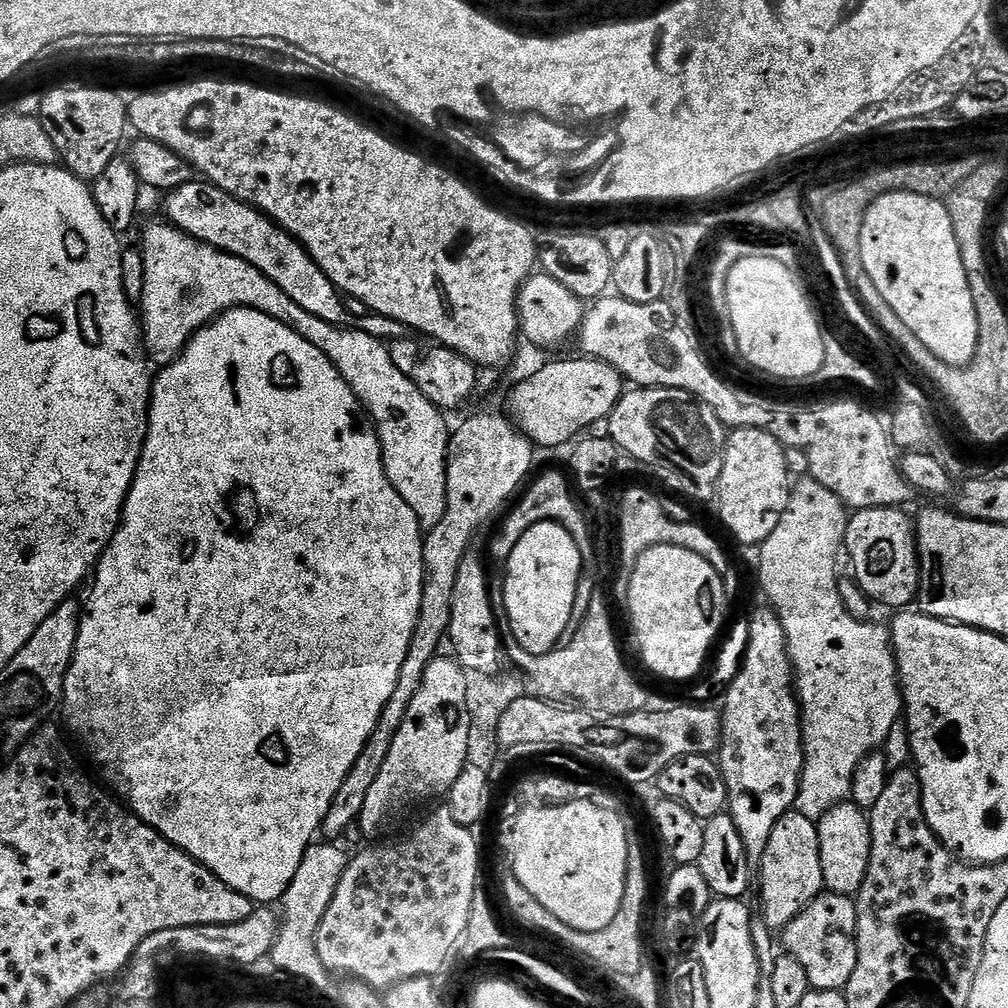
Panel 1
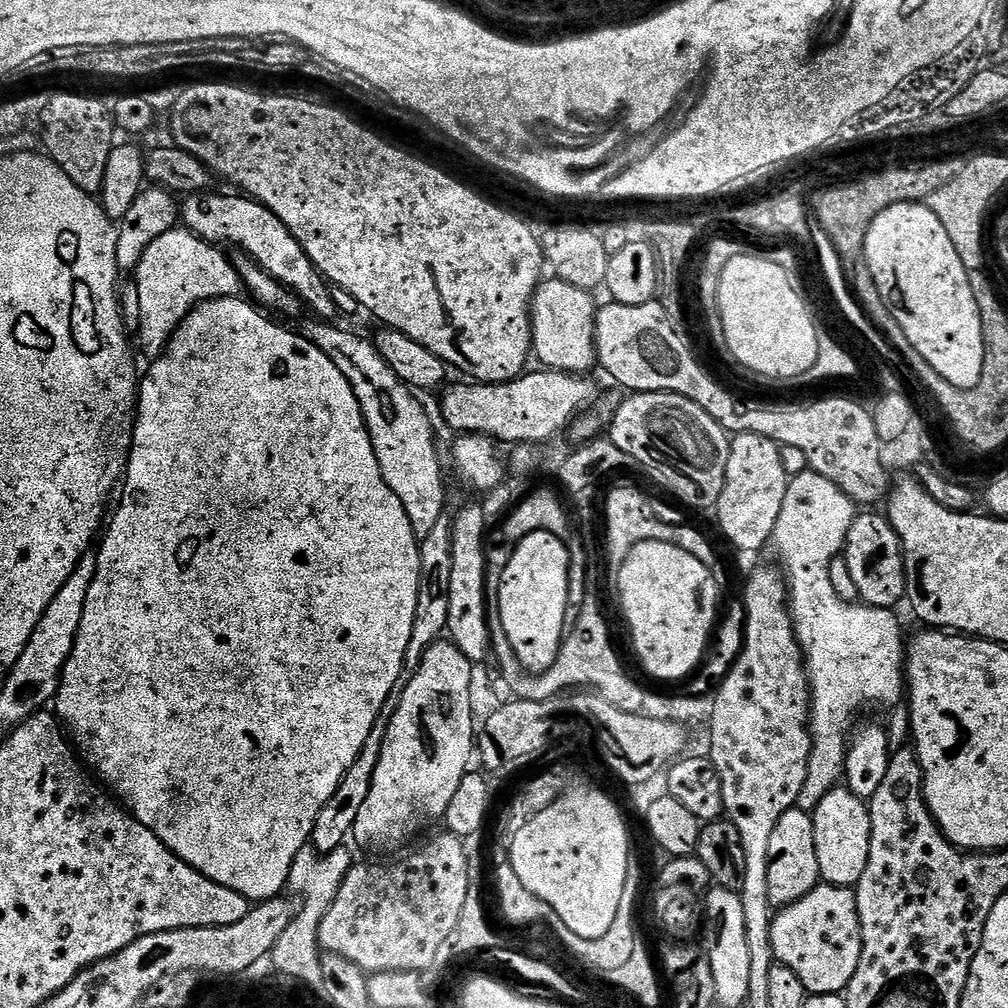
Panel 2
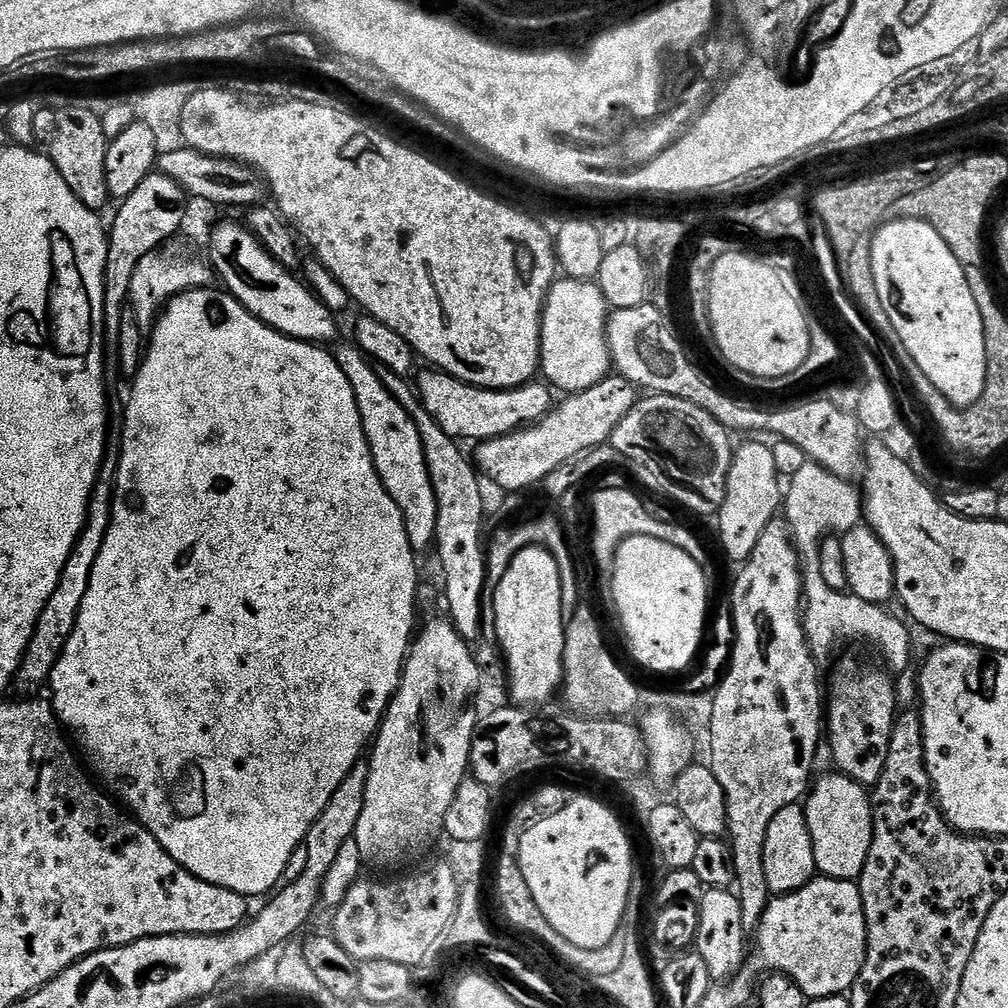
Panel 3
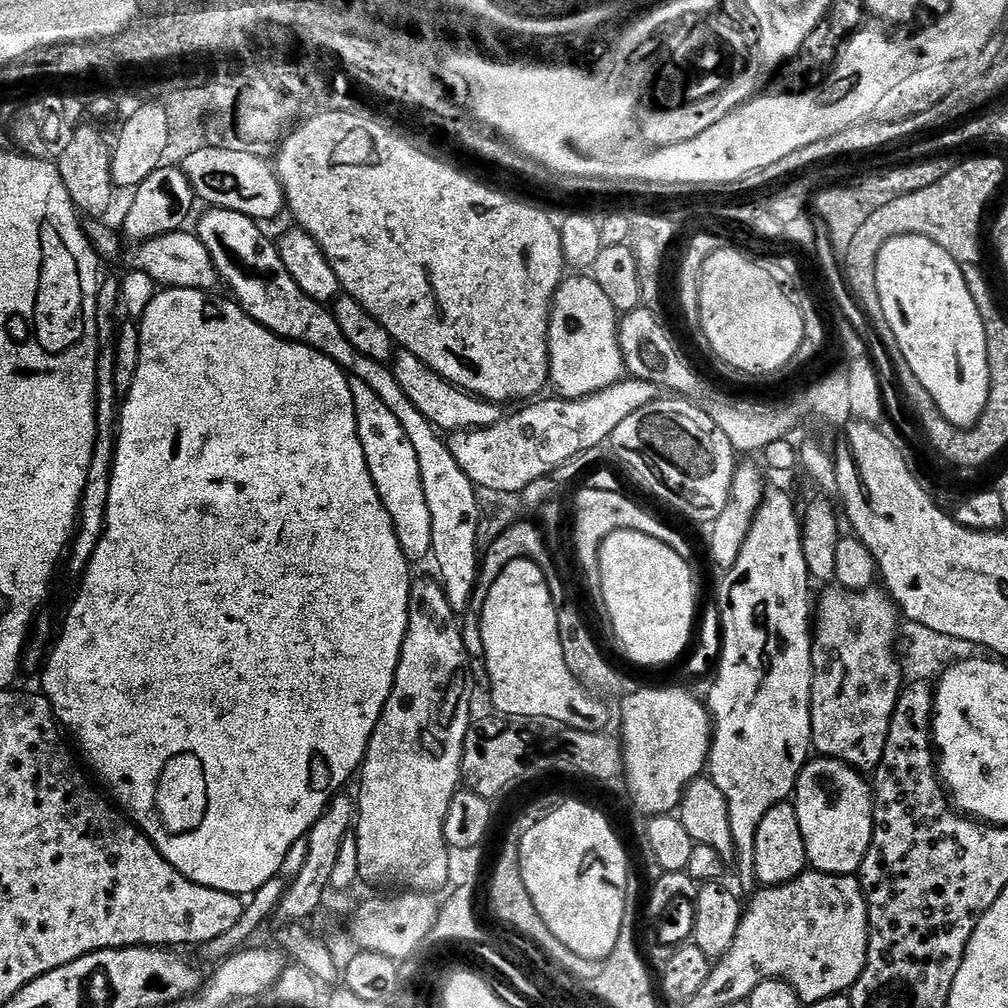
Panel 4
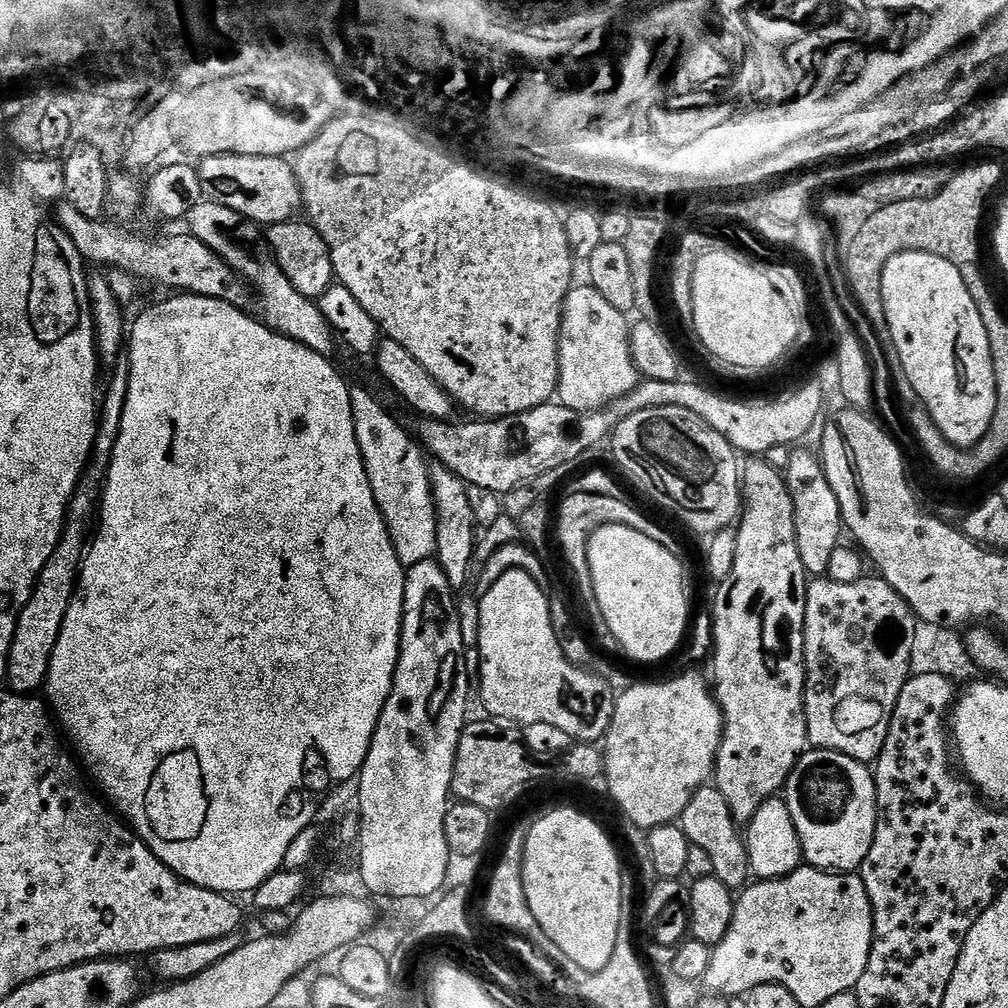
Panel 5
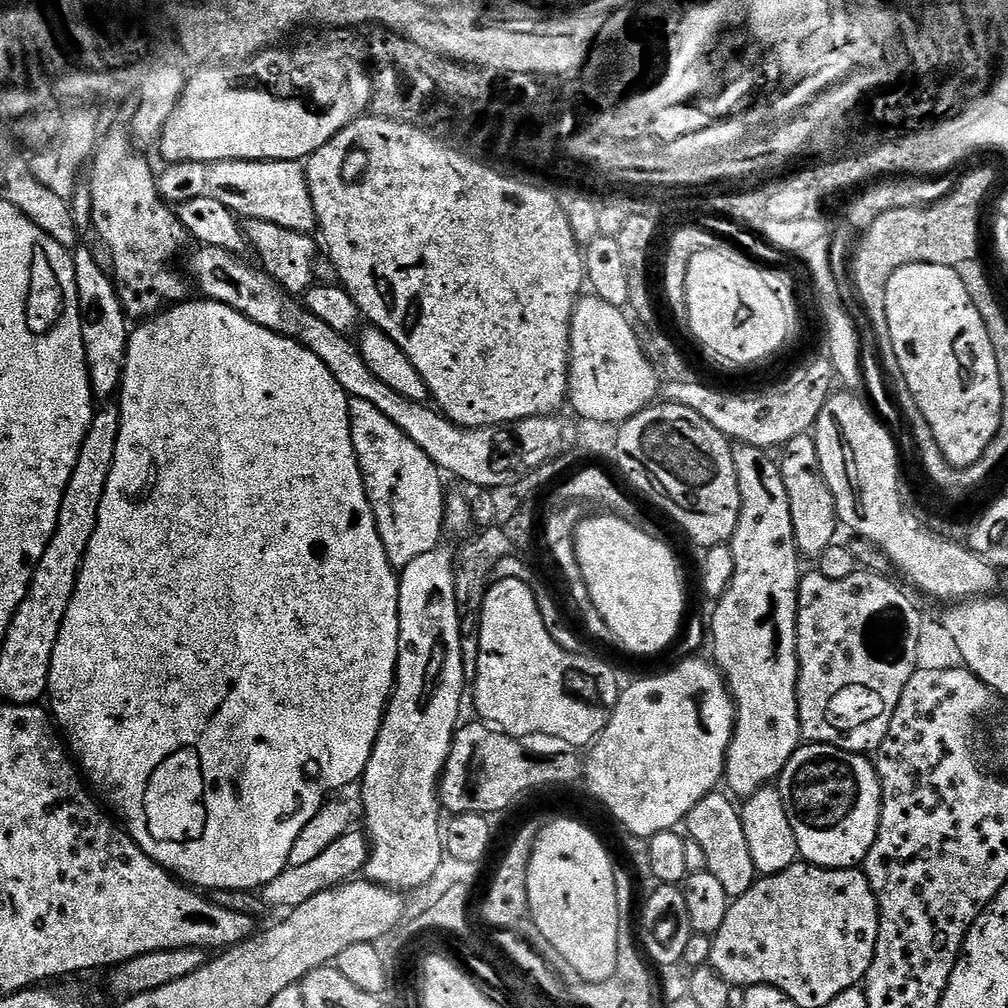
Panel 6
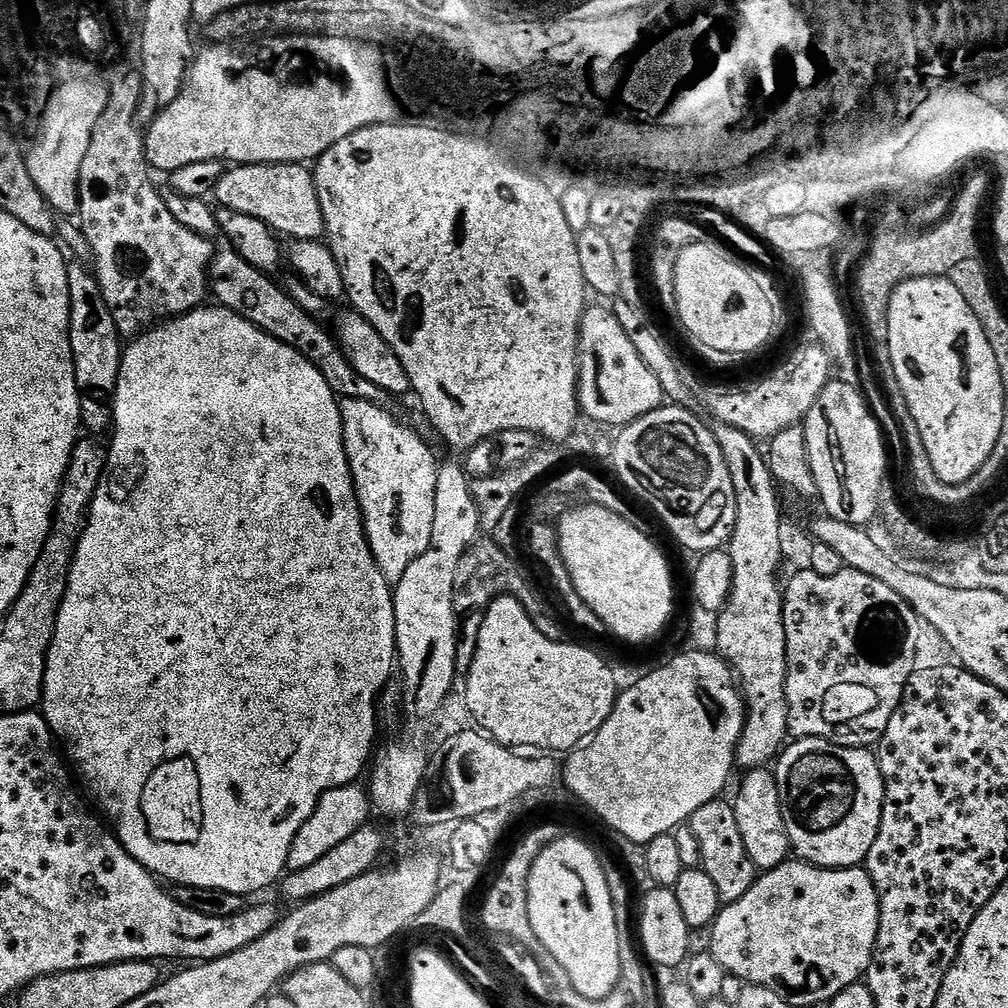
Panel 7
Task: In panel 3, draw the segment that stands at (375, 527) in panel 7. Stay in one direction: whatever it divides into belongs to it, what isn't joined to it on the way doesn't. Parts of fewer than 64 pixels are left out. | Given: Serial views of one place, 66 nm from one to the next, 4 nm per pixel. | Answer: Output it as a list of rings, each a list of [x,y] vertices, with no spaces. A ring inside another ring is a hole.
[[[348,342],[348,344],[342,345],[340,349],[335,349],[334,355],[342,374],[346,374],[346,378],[354,390],[354,398],[358,402],[358,414],[362,418],[362,426],[372,451],[374,466],[378,470],[390,498],[394,498],[394,502],[398,504],[398,510],[402,510],[404,515],[406,538],[410,538],[410,546],[417,553],[423,554],[427,548],[429,551],[433,547],[436,539],[438,506],[434,498],[434,488],[430,486],[430,474],[426,470],[426,458],[422,450],[422,438],[418,434],[418,428],[414,426],[410,414],[406,414],[404,407],[394,398],[394,394],[390,394],[390,390],[386,390],[386,386],[380,380],[380,372],[373,367],[368,357],[356,347],[355,343]]]

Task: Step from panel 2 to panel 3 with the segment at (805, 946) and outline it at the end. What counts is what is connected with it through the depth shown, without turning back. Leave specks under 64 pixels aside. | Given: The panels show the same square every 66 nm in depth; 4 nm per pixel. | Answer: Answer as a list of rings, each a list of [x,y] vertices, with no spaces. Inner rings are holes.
[[[817,875],[797,892],[769,899],[754,939],[756,960],[764,970],[789,976],[808,1000],[851,993],[868,953],[859,883]]]

